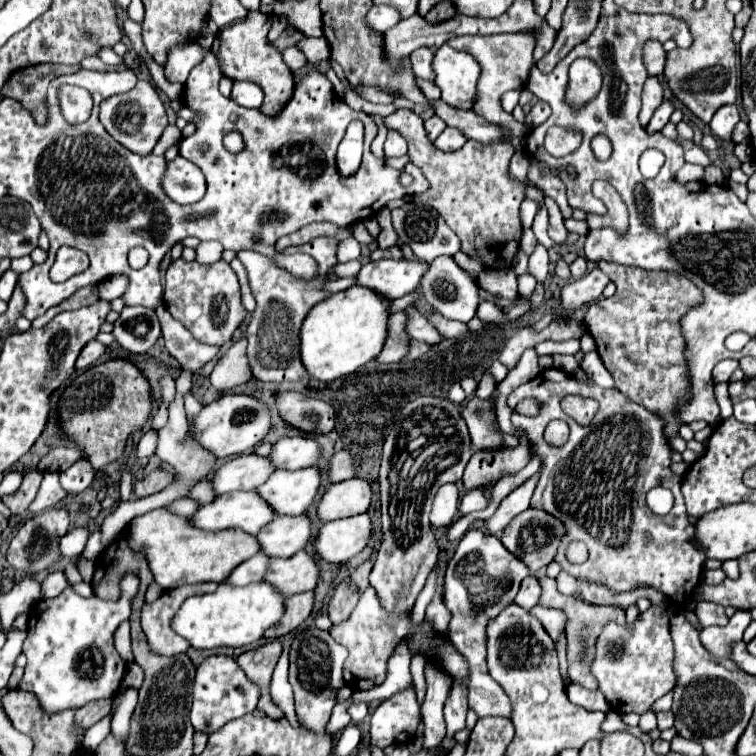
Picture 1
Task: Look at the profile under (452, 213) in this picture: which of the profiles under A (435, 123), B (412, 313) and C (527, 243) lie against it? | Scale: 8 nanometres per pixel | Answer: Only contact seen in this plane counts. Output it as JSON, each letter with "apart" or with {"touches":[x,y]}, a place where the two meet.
{"A":{"touches":[425,131]},"B":"apart","C":{"touches":[520,239]}}

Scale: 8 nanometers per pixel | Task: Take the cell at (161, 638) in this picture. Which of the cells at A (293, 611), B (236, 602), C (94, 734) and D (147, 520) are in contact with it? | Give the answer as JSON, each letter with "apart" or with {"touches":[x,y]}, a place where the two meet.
{"A":"apart","B":{"touches":[180,607]},"C":"apart","D":{"touches":[193,584]}}

